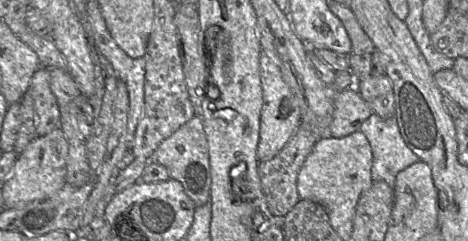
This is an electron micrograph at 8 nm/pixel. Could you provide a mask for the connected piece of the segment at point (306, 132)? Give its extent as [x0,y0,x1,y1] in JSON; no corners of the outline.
[258,124,319,218]

